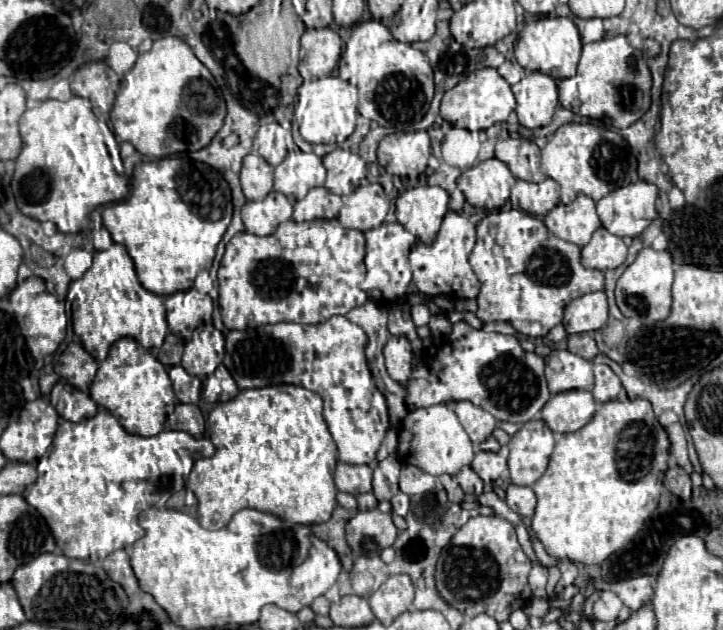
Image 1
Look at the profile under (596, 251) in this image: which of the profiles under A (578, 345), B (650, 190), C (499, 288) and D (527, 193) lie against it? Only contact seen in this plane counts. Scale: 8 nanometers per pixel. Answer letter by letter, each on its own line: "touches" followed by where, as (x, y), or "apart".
A: apart
B: touches (609, 231)
C: touches (584, 265)
D: apart

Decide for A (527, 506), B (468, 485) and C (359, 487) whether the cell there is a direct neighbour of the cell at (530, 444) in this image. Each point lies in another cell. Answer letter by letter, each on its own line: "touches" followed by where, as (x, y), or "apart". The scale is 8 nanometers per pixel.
A: touches (519, 485)
B: apart
C: apart

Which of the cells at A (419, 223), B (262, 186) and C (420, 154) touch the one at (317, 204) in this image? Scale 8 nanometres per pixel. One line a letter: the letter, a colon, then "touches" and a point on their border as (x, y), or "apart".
A: apart
B: apart
C: apart

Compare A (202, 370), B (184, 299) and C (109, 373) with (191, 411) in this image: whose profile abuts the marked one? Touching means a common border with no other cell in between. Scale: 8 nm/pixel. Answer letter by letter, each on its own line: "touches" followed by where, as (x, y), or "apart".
A: apart
B: apart
C: touches (169, 414)

